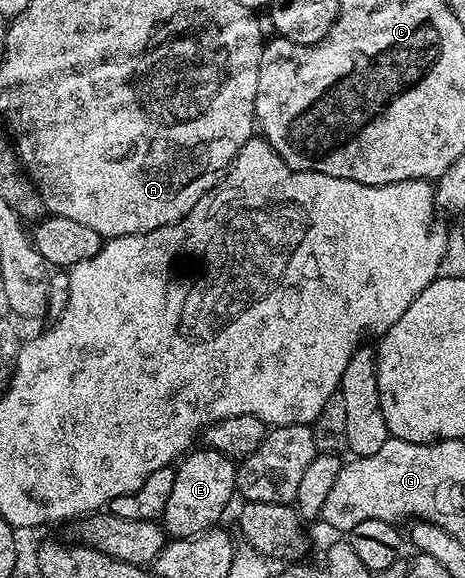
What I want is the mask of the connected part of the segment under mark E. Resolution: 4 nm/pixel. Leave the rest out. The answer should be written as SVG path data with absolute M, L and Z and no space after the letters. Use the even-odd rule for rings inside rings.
M200 449L186 453L176 463L175 485L167 500L167 508L160 517L170 539L190 538L204 530L214 529L220 523L217 521L224 516L229 501L237 494L238 463L218 450Z

